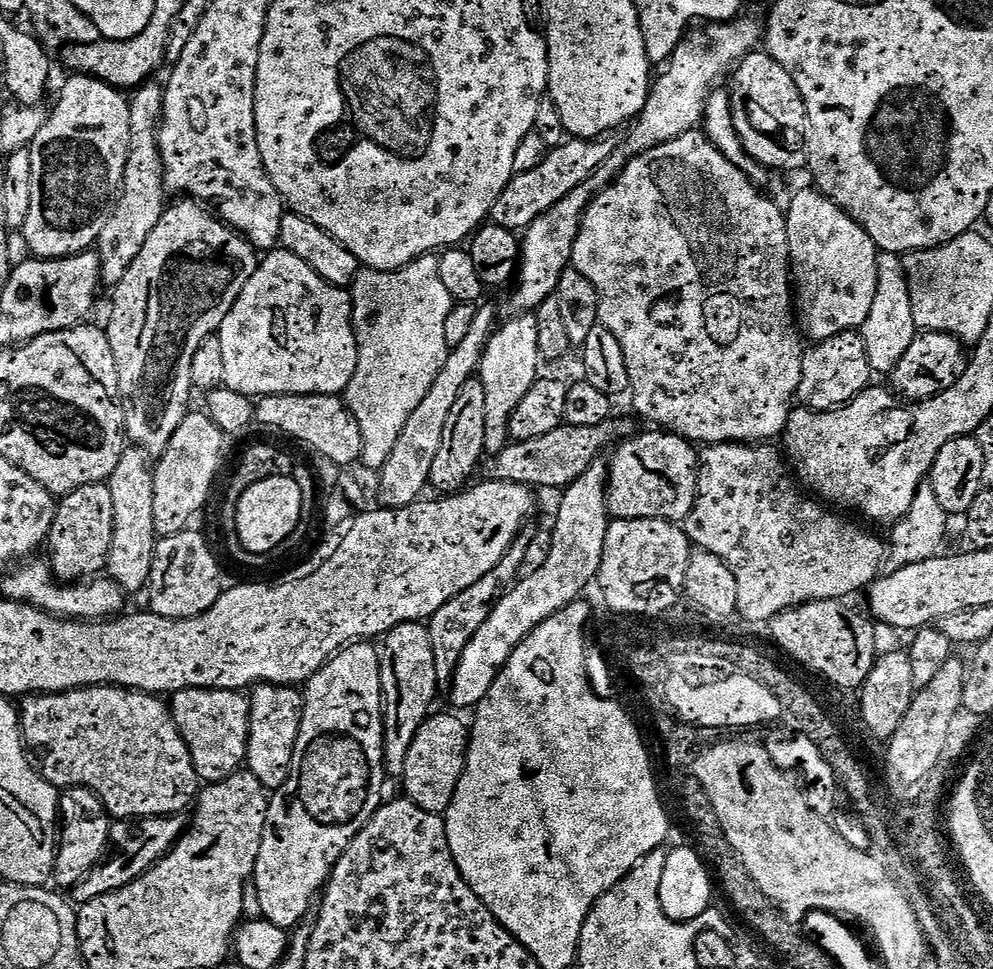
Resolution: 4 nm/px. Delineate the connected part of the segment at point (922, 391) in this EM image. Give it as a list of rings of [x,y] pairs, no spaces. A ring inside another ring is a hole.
[[[919,331],[907,348],[906,354],[902,356],[896,367],[891,371],[891,387],[897,395],[914,402],[924,402],[939,397],[943,391],[948,391],[957,384],[959,378],[968,368],[970,357],[967,356],[965,343],[954,334],[945,331]]]

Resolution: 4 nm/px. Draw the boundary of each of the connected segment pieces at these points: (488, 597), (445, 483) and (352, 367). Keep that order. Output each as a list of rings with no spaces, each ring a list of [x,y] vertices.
[[[531,527],[521,528],[516,540],[508,547],[502,560],[488,574],[478,582],[474,582],[469,588],[462,590],[454,598],[450,598],[450,602],[442,605],[427,621],[431,641],[434,642],[434,660],[438,670],[437,689],[451,689],[452,675],[458,666],[458,658],[462,658],[462,650],[466,650],[470,638],[474,638],[474,634],[478,634],[478,626],[482,626],[482,622],[486,622],[486,618],[492,612],[493,601],[505,591],[506,586],[511,585],[520,576],[522,558],[526,558],[526,550],[530,546],[533,535]]]
[[[473,378],[466,382],[466,386],[462,386],[462,390],[458,390],[458,399],[454,402],[454,406],[450,409],[450,414],[446,417],[446,430],[442,430],[442,446],[438,446],[438,455],[434,458],[434,466],[430,466],[430,484],[434,489],[437,488],[437,493],[440,494],[456,494],[461,490],[467,489],[469,487],[472,475],[477,475],[478,469],[481,467],[482,461],[485,459],[486,453],[484,447],[486,446],[486,390],[482,386],[482,382],[478,378]]]
[[[272,250],[257,263],[238,302],[219,330],[226,365],[224,387],[244,396],[340,396],[356,373],[360,351],[352,325],[352,297],[345,289],[326,283],[293,252]]]

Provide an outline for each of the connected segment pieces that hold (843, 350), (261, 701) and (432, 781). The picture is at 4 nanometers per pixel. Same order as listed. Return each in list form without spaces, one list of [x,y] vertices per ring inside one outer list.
[[[859,331],[843,332],[834,338],[813,343],[811,347],[802,358],[802,378],[795,395],[803,407],[813,408],[816,412],[838,408],[841,404],[849,404],[873,383],[874,369],[870,366],[866,342]]]
[[[259,683],[251,689],[246,768],[255,774],[264,788],[283,789],[288,772],[292,769],[294,746],[298,742],[298,730],[303,713],[304,697],[295,687]]]
[[[451,711],[429,715],[422,722],[418,734],[414,734],[414,742],[410,742],[410,754],[406,754],[406,766],[402,783],[407,799],[413,800],[422,810],[437,814],[447,813],[450,802],[454,798],[454,790],[458,790],[458,782],[468,764],[468,742],[470,728],[463,724]]]

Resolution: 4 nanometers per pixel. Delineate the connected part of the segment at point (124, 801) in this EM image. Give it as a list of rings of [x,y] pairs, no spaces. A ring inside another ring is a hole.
[[[115,686],[29,695],[20,712],[24,747],[46,782],[57,786],[82,784],[94,790],[109,817],[175,817],[175,812],[193,807],[202,781],[172,721],[171,707],[160,700],[150,692]]]

